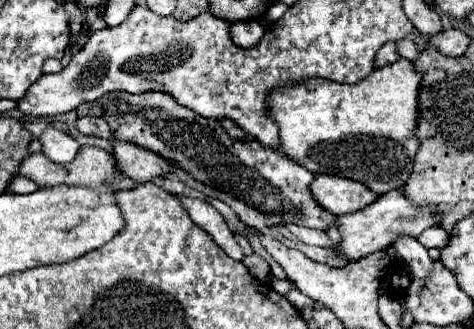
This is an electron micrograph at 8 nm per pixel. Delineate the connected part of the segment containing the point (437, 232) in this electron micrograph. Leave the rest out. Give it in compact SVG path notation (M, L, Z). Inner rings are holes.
M429 228L417 238L425 248L443 248L449 242L449 234L443 228Z

